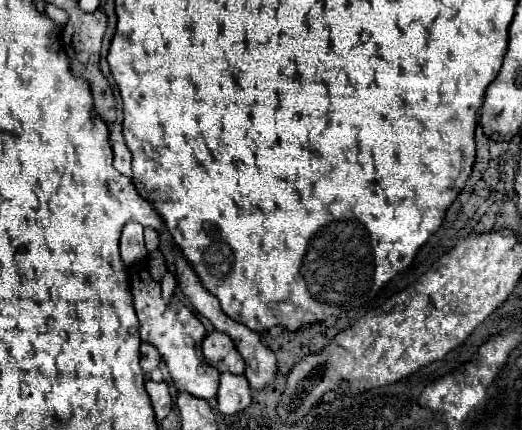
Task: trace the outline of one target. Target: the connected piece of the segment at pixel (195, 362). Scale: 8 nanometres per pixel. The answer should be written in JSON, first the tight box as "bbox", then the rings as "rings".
{"bbox":[129,263,221,403],"rings":[[[145,263],[131,267],[129,273],[131,273],[133,303],[135,303],[139,323],[141,323],[141,329],[139,329],[141,341],[149,341],[149,343],[157,345],[157,349],[159,349],[161,357],[165,359],[167,369],[169,369],[179,391],[187,391],[195,397],[201,397],[205,401],[215,403],[221,373],[203,359],[201,341],[207,335],[203,323],[179,299],[173,297],[171,303],[165,303],[161,299],[161,285],[147,273]]]}

